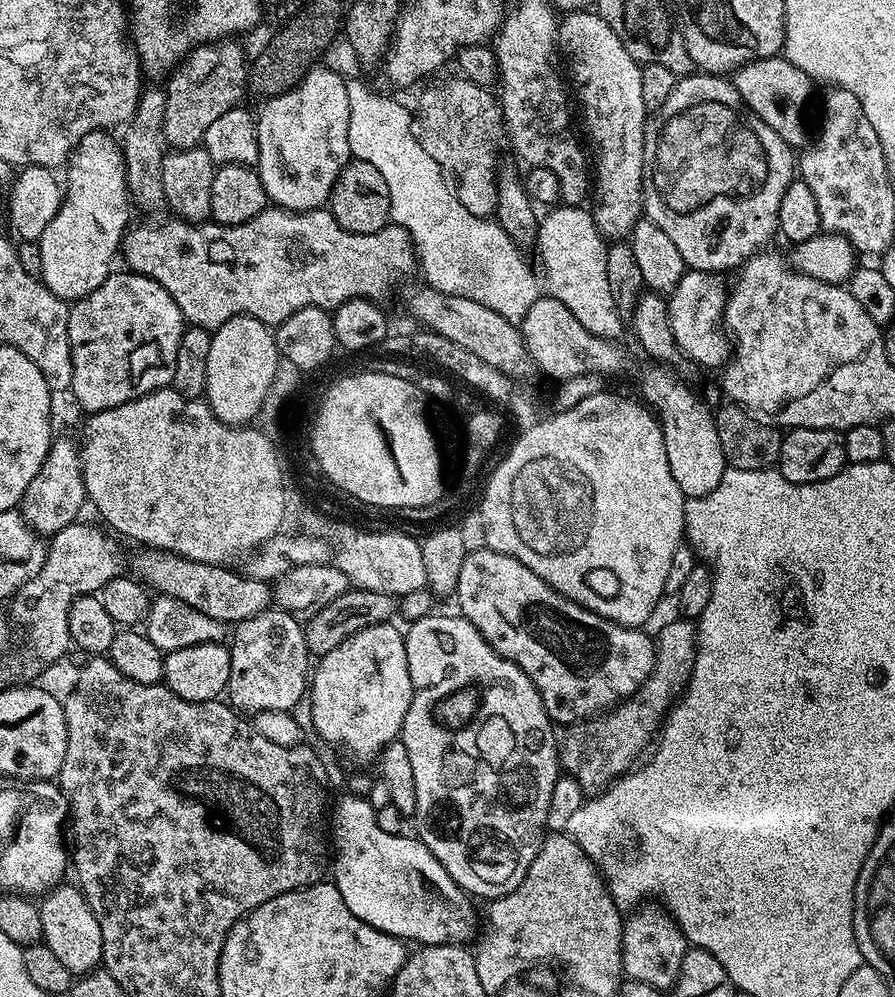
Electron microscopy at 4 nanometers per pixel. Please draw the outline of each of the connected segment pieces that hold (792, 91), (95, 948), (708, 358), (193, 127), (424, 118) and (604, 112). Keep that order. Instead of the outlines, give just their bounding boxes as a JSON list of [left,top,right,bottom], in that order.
[[731,55,814,146],[39,883,104,978],[666,271,730,370],[163,38,248,148],[414,74,501,217],[562,10,646,242]]

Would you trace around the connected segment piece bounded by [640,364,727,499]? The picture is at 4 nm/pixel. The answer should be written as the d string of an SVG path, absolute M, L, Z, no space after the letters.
M650 364L642 374L641 397L654 409L663 432L663 445L669 459L670 474L687 499L705 497L722 480L727 468L722 446L718 441L715 415L705 402L674 372L664 364Z

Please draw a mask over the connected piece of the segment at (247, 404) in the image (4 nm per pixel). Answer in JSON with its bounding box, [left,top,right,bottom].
[203,316,281,426]

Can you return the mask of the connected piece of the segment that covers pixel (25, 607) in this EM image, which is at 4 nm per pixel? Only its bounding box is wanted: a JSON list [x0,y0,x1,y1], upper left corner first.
[11,522,125,672]

